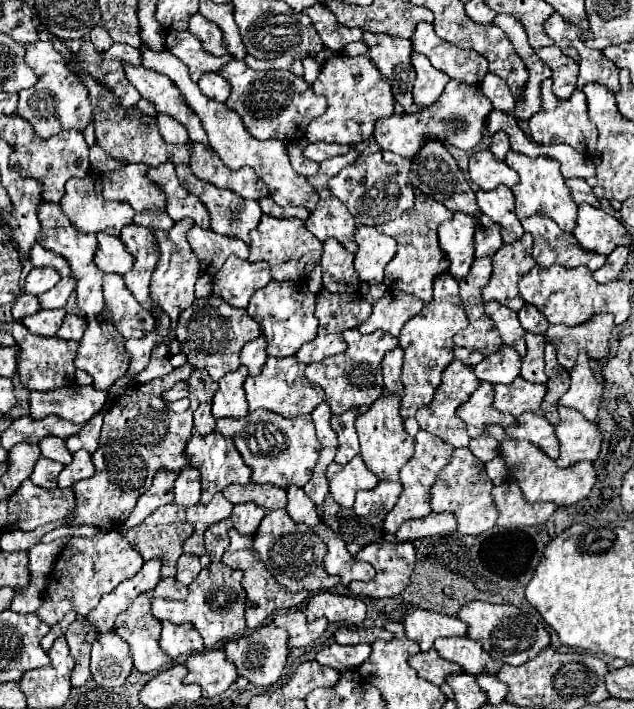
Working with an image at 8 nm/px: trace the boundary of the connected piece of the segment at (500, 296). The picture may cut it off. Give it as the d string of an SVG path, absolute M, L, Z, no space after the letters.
M526 232L514 244L504 244L496 252L492 262L492 276L486 288L482 290L484 302L500 302L510 310L518 312L524 306L524 300L518 292L518 280L536 266L532 258L532 236Z

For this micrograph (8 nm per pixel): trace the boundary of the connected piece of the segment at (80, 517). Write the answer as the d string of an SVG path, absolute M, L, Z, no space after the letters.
M184 364L164 378L134 384L120 398L116 398L114 406L104 414L100 448L92 454L96 472L92 478L74 484L74 518L64 519L60 525L92 524L100 530L120 530L124 520L134 510L136 500L150 488L158 470L172 470L176 474L182 472L182 468L188 464L184 450L192 436L192 412L170 412L162 392L170 390L176 382L186 380L192 370L194 366Z

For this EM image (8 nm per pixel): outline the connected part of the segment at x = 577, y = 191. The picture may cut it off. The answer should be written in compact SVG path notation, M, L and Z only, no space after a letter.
M572 178L572 180L566 180L570 192L572 192L572 198L576 204L590 204L594 208L600 208L601 203L594 194L592 194L592 188L586 180L580 180L580 178Z

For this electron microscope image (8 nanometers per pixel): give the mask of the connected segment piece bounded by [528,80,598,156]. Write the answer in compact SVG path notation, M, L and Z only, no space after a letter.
M544 80L542 82L542 106L530 118L528 124L530 124L530 134L538 144L570 144L572 148L588 156L596 152L598 132L596 132L596 126L588 120L586 96L582 90L574 90L570 100L558 100L552 92L552 80Z

